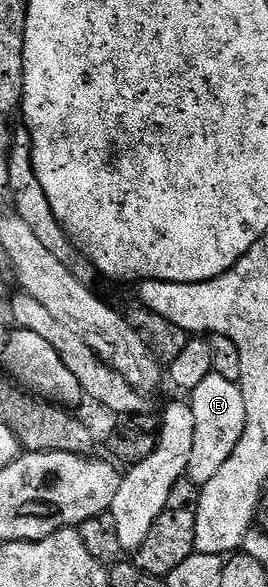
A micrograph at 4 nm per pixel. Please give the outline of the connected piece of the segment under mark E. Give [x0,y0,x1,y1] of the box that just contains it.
[188,374,247,484]

